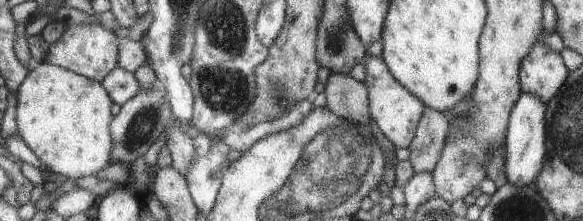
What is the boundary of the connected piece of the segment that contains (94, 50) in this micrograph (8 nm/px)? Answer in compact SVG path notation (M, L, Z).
M68 24L66 33L61 36L62 39L58 43L54 42L50 47L50 52L48 51L50 63L99 82L103 82L104 78L119 66L120 39L114 31L102 27L101 24Z

